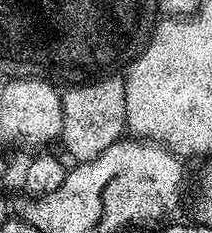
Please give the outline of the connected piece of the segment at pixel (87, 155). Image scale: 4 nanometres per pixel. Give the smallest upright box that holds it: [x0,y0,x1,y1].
[60,76,127,163]

